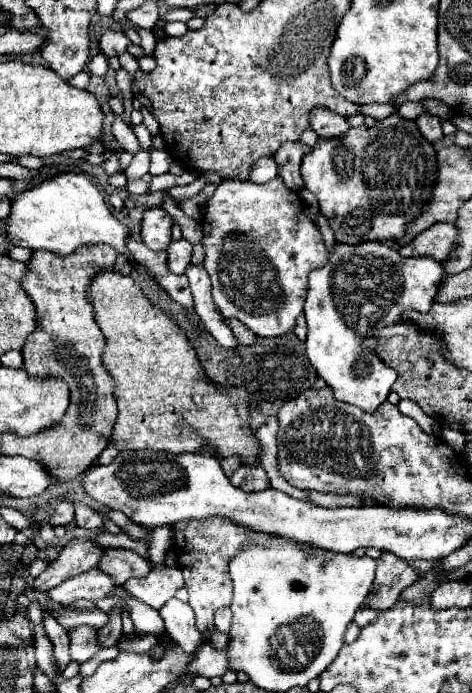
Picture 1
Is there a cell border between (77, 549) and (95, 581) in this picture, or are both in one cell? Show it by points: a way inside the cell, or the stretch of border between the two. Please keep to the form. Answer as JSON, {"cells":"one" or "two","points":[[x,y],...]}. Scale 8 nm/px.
{"cells":"two","points":[[48,592],[62,584],[64,580],[97,567]]}

